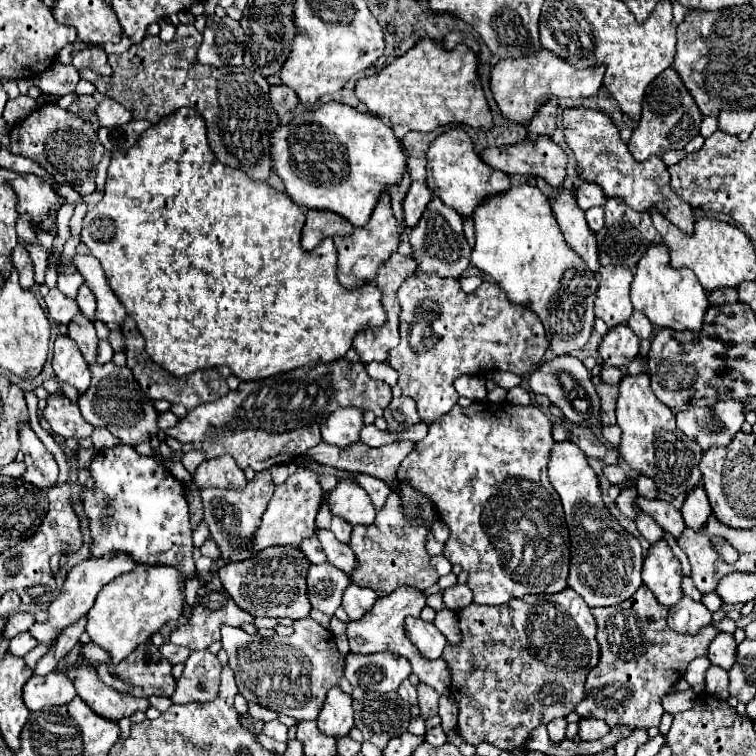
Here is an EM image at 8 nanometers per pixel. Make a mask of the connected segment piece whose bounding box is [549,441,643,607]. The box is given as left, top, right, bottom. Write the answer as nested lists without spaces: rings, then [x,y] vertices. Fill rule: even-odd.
[[[563,441],[555,445],[549,461],[549,481],[561,497],[565,521],[571,533],[571,565],[567,579],[571,589],[575,589],[589,607],[609,607],[629,599],[643,585],[641,543],[637,537],[627,533],[605,507],[599,479],[575,443]]]

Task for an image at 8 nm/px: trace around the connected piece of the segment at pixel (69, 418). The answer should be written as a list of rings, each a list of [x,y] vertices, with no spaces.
[[[51,393],[46,400],[44,417],[49,422],[53,431],[63,437],[91,437],[95,427],[87,423],[79,411],[79,405],[69,401],[61,393]]]

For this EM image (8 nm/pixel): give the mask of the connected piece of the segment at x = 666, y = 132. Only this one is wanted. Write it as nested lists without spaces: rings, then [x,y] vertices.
[[[669,67],[649,83],[643,99],[641,119],[633,129],[633,135],[627,147],[637,161],[645,161],[649,155],[661,155],[665,151],[683,149],[687,141],[699,133],[701,119],[703,115],[695,105],[695,99],[691,97],[691,93],[687,91],[687,87],[683,85],[679,73],[675,73],[675,69]]]

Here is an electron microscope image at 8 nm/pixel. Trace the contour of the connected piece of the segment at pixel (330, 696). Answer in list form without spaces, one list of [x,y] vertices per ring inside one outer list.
[[[331,687],[325,699],[325,705],[317,717],[321,733],[331,737],[343,737],[353,727],[353,697],[339,687]]]

